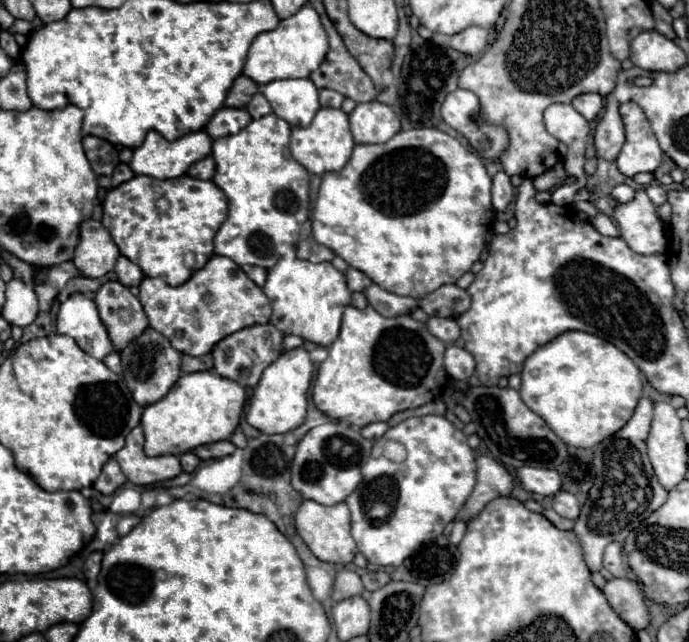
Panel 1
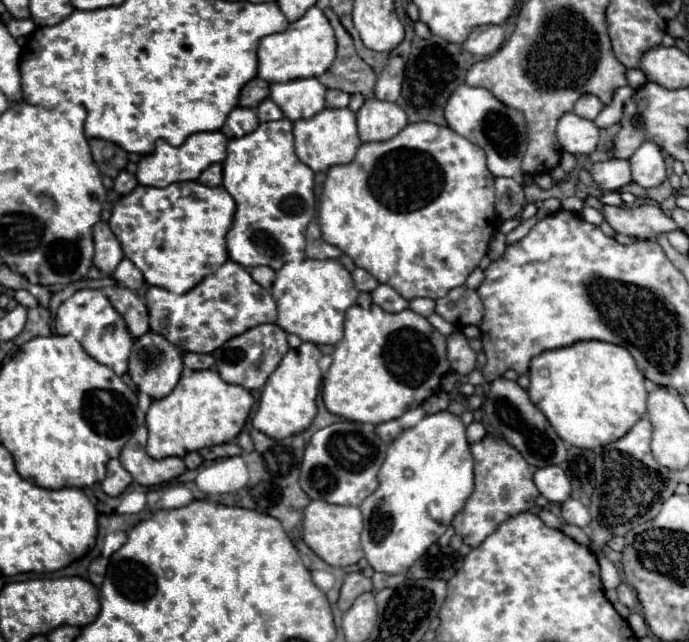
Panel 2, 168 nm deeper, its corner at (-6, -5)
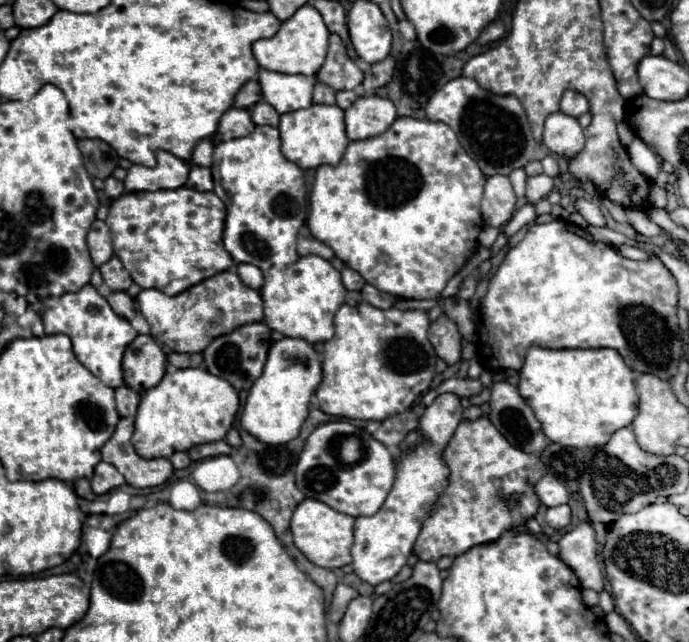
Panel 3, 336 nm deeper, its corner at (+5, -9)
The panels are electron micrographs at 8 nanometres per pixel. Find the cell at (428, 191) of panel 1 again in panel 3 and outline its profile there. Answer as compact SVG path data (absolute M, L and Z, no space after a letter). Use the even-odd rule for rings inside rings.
M398 118L384 136L350 142L338 166L320 166L310 192L308 228L314 238L334 250L334 254L368 284L396 298L438 298L446 282L464 266L476 248L474 236L482 230L480 200L486 176L460 146L456 134L446 124L430 120Z

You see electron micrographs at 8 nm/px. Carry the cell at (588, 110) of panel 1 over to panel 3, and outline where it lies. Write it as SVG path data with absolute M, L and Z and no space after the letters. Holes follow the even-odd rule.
M566 90L566 92L564 92L564 96L562 96L562 100L560 100L560 112L578 118L578 116L586 114L588 110L590 110L588 100L586 100L582 94L572 92L572 90Z

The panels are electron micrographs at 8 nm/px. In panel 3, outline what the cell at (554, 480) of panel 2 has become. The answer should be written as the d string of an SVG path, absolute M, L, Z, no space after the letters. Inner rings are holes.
M544 474L536 484L534 484L534 492L540 498L542 504L546 506L560 506L568 502L568 492L562 486L560 480L556 480L552 474Z

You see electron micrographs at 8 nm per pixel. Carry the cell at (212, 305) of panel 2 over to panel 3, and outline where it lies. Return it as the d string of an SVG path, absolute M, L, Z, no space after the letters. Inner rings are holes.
M232 270L218 272L176 296L166 296L154 288L142 290L136 302L150 324L150 336L174 352L202 352L216 336L224 336L244 324L262 320L260 292L248 288Z

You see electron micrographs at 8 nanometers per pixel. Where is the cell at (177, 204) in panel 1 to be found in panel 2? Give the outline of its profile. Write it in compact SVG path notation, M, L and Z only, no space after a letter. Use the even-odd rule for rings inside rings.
M177 182L167 188L137 186L133 192L123 196L115 204L109 226L117 240L121 242L125 258L129 258L143 272L149 286L161 286L165 290L183 294L229 260L225 234L231 228L233 214L235 200L223 186L209 188L199 182Z

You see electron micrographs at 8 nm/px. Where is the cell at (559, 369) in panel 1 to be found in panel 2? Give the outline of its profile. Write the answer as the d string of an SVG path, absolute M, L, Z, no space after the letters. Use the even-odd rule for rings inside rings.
M589 340L547 350L531 360L529 398L547 416L557 436L571 446L593 450L625 436L645 414L645 376L627 348Z

